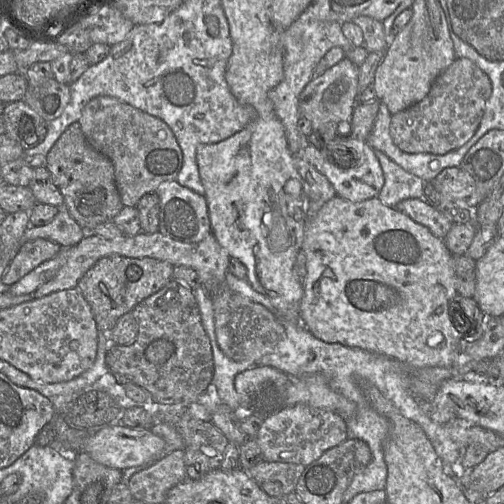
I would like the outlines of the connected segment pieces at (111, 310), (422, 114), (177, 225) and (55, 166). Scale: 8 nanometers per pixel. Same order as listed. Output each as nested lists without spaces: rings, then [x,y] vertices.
[[[113,254],[98,260],[80,279],[77,288],[90,305],[97,328],[108,333],[124,314],[170,282],[173,270],[174,266],[169,262],[154,258],[128,258]]]
[[[456,58],[434,81],[428,95],[419,103],[391,117],[390,135],[406,153],[446,154],[463,146],[475,134],[492,92],[487,76],[468,58]]]
[[[176,180],[162,182],[155,191],[160,200],[159,232],[171,238],[196,243],[211,234],[211,224],[206,198]]]
[[[72,123],[46,155],[46,168],[64,198],[64,209],[84,231],[112,221],[124,207],[115,183],[112,161],[95,150],[86,140],[80,124]]]

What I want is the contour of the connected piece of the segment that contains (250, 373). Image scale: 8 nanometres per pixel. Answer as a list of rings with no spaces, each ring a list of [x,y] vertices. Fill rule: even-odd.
[[[257,365],[236,375],[234,387],[240,397],[241,406],[236,415],[242,417],[250,415],[268,415],[279,411],[284,407],[284,393],[289,385],[289,376],[284,372],[267,365]]]

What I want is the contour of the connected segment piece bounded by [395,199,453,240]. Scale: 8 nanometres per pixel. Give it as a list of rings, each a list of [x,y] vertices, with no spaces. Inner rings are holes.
[[[406,199],[399,202],[395,208],[416,223],[428,228],[434,236],[442,240],[453,225],[445,215],[433,208],[424,199]]]

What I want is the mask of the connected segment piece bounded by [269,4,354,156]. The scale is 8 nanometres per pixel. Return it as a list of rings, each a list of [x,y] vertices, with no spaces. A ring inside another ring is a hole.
[[[312,4],[292,23],[290,27],[281,32],[280,48],[282,50],[284,78],[274,89],[270,91],[269,99],[273,105],[276,116],[285,128],[285,135],[289,150],[295,156],[300,155],[306,139],[300,134],[297,127],[299,119],[299,95],[313,78],[313,71],[319,61],[333,47],[340,47],[344,51],[346,57],[346,52],[350,51],[354,46],[344,37],[341,30],[341,24],[335,21],[324,21],[317,18],[314,14],[314,5]]]

